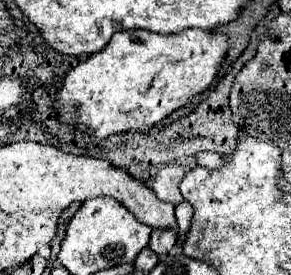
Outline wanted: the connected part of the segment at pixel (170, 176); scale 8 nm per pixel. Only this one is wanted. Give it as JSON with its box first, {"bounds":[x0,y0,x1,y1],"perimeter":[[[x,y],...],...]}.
{"bounds":[153,164,185,206],"perimeter":[[[169,164],[169,166],[163,166],[159,170],[159,174],[155,176],[153,180],[153,192],[159,200],[165,200],[165,202],[171,202],[173,206],[177,206],[179,202],[183,202],[183,196],[179,192],[179,182],[185,174],[185,168],[179,166],[179,164]]]}

